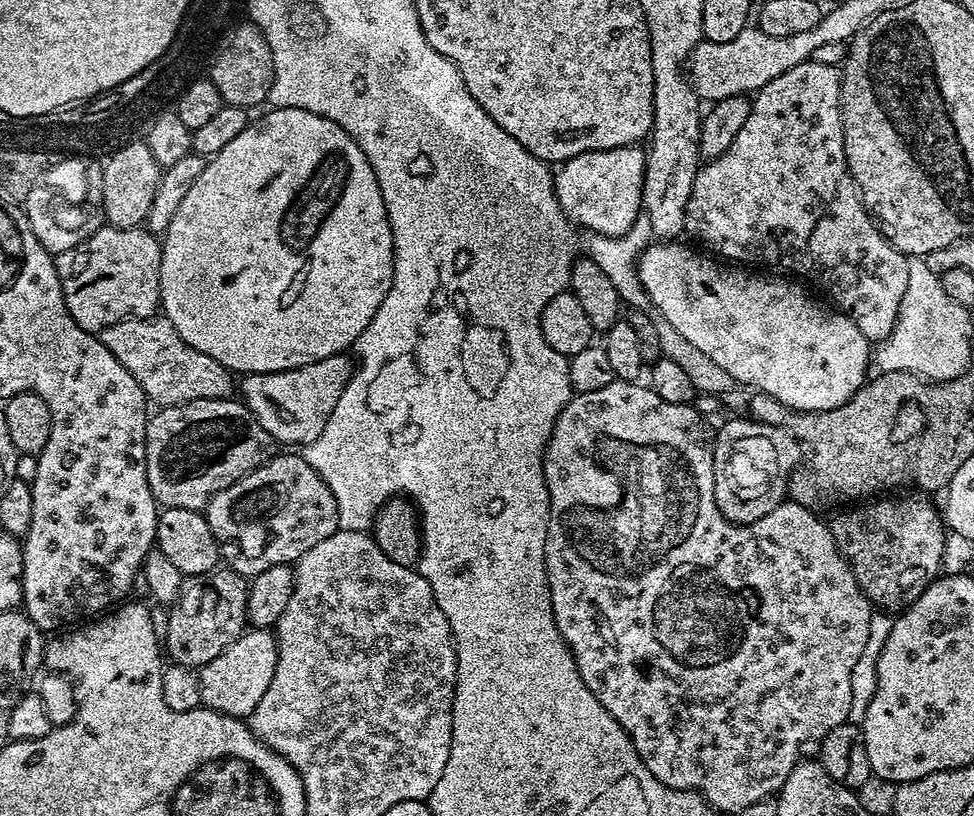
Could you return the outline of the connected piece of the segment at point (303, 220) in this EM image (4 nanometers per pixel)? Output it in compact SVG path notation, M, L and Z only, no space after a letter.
M272 108L261 120L253 119L234 142L222 146L222 150L205 163L198 182L186 190L182 206L178 206L168 231L162 236L160 306L186 343L194 346L194 350L202 350L202 354L210 354L214 362L222 362L233 374L281 372L310 366L310 362L347 353L362 330L370 326L374 314L378 314L378 306L382 306L382 298L386 298L392 288L395 257L392 227L382 202L382 190L378 190L378 178L374 178L374 170L358 142L354 142L342 126L330 122L330 118L310 114L310 110Z

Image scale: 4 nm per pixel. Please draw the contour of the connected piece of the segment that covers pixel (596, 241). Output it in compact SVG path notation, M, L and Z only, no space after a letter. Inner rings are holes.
M642 214L631 224L630 230L622 236L612 237L593 233L588 240L588 258L605 271L614 288L618 290L621 301L633 311L648 313L651 324L655 328L655 334L658 337L661 357L670 359L679 365L691 380L697 393L728 394L733 389L736 390L738 386L736 380L732 379L730 374L722 369L722 366L718 366L716 362L711 361L702 350L698 349L698 346L691 345L682 334L679 334L678 330L674 329L674 326L671 326L670 322L667 322L666 318L662 317L661 312L652 306L641 280L638 279L637 265L639 256L654 240L653 228L650 226L648 216Z

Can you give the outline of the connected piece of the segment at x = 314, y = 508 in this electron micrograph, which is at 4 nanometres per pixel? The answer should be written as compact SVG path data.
M277 454L258 470L226 486L226 490L214 494L208 500L206 515L210 534L214 534L220 547L221 561L245 578L262 574L262 570L270 570L270 566L295 565L296 561L302 558L302 554L306 554L306 550L318 546L318 542L330 538L330 534L338 530L338 506L334 502L334 494L330 494L330 486L322 482L320 475L300 454L296 456Z

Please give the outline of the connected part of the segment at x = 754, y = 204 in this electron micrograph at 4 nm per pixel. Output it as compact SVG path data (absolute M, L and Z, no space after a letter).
M807 60L798 66L794 66L794 70L786 70L786 74L778 74L778 78L774 78L774 82L766 82L766 86L762 86L759 92L751 97L752 109L750 114L742 126L742 130L738 130L734 142L730 142L726 154L701 163L697 167L690 202L686 202L684 226L689 237L691 235L697 236L705 244L705 246L703 245L705 249L713 248L713 250L708 250L715 253L717 257L725 256L728 259L725 261L739 262L744 266L752 266L748 265L752 263L765 264L768 267L765 269L779 270L781 273L791 274L793 277L807 282L813 289L815 289L814 287L821 288L833 300L831 303L855 322L858 330L862 330L862 334L868 341L883 342L888 339L888 335L894 330L898 310L902 306L902 294L906 294L908 257L898 251L881 234L876 221L872 219L868 209L864 207L864 202L860 199L860 192L857 190L854 178L848 169L846 150L844 149L844 127L842 126L842 114L840 113L841 75L841 69L837 66L826 66L822 62Z

